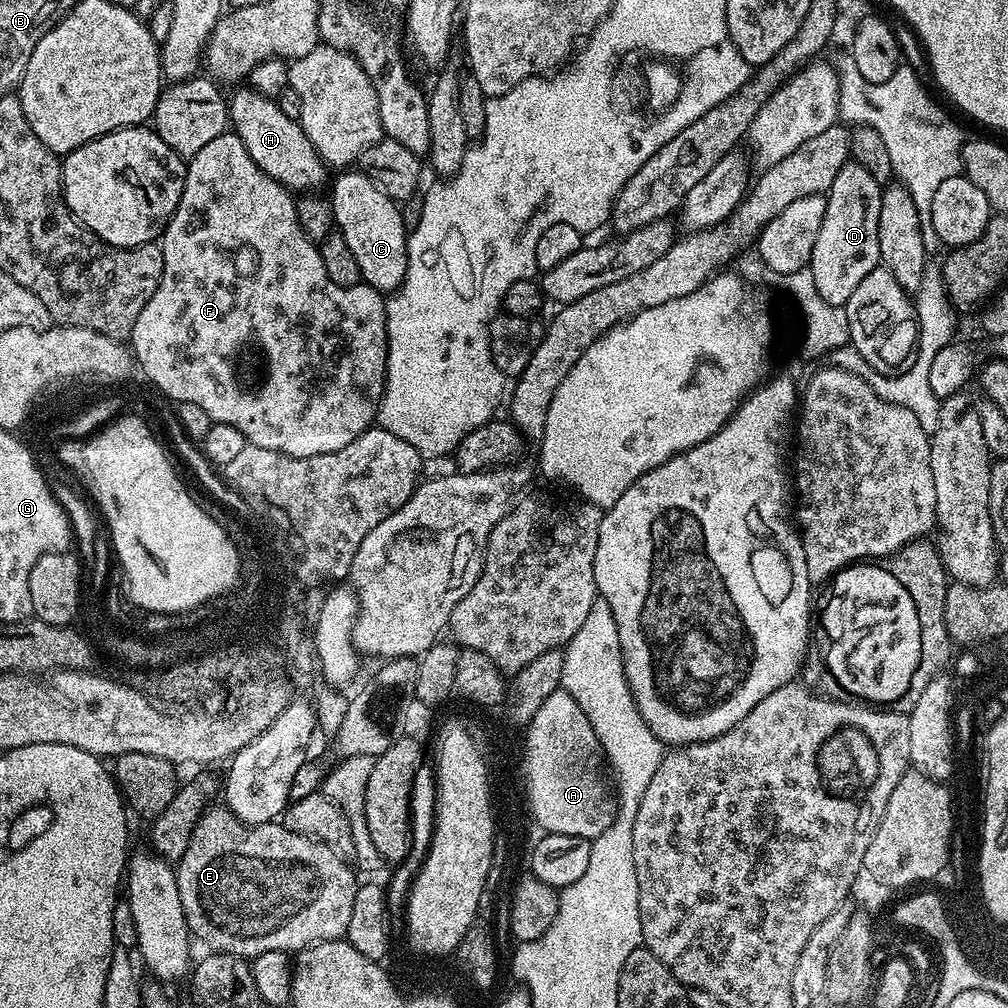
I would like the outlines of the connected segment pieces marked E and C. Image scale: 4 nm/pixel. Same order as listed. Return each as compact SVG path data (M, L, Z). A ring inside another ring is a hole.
M209 807L201 816L191 835L190 844L187 846L186 854L176 864L176 881L178 882L178 898L181 899L184 917L188 923L189 933L196 936L205 944L205 949L213 952L225 952L251 958L258 954L266 954L270 950L295 954L301 948L309 948L312 944L326 942L327 940L341 939L347 933L350 926L350 913L354 906L354 894L358 887L357 873L348 869L349 861L336 853L330 846L313 840L310 836L303 836L297 832L291 832L284 827L283 823L273 822L270 824L253 824L251 826L241 823L239 819L227 807Z
M344 170L339 173L336 181L333 179L330 199L332 202L332 213L336 219L336 228L342 238L346 238L346 246L350 246L350 251L354 253L354 258L358 262L360 279L363 283L369 284L374 290L382 294L391 294L400 287L406 274L408 265L408 234L409 229L404 227L404 213L401 205L395 200L391 200L364 172L359 170Z

